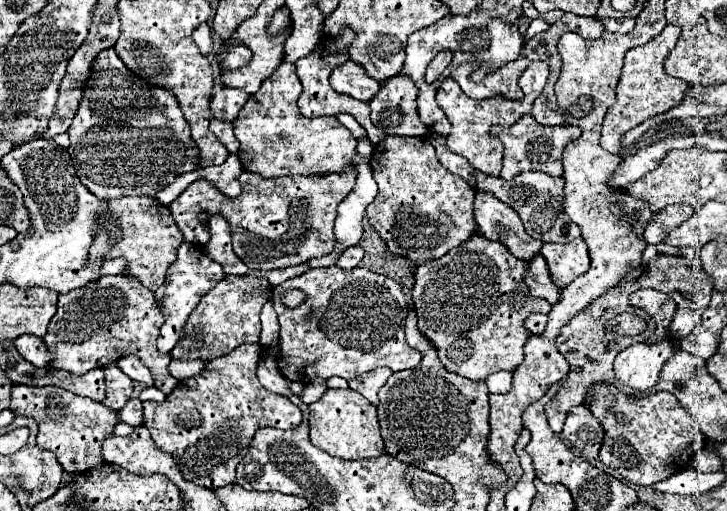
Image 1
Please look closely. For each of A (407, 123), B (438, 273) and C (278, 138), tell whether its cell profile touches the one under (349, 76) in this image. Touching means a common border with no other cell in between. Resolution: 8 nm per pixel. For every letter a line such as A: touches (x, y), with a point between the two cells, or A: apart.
A: touches (377, 93)
B: apart
C: apart

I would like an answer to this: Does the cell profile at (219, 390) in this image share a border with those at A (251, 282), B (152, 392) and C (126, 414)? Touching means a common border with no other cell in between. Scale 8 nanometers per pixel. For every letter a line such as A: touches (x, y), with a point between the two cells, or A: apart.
A: touches (232, 350)
B: touches (156, 401)
C: touches (142, 413)

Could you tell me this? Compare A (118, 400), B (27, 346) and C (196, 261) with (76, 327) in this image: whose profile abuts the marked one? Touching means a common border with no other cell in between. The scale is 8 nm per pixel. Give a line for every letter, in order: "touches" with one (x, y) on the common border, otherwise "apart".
A: touches (108, 363)
B: touches (47, 350)
C: touches (160, 326)

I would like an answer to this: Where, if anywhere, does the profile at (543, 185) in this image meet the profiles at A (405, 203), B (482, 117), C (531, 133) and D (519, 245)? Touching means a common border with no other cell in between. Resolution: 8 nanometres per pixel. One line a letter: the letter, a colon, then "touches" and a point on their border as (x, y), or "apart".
A: touches (449, 169)
B: touches (468, 160)
C: touches (530, 170)
D: touches (514, 211)

